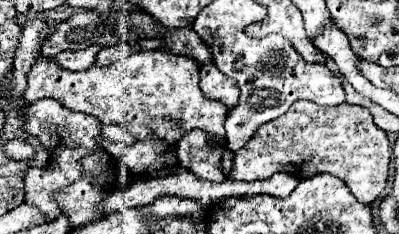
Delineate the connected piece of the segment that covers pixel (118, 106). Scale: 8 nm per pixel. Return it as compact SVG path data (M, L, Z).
M132 52L126 60L110 66L90 66L82 72L60 68L54 58L40 58L28 72L28 88L24 90L26 104L34 100L54 98L62 106L96 116L106 124L120 124L128 132L142 130L140 140L158 136L174 146L188 128L202 128L212 138L224 140L226 106L216 100L206 100L200 86L200 66L188 56L170 52Z

